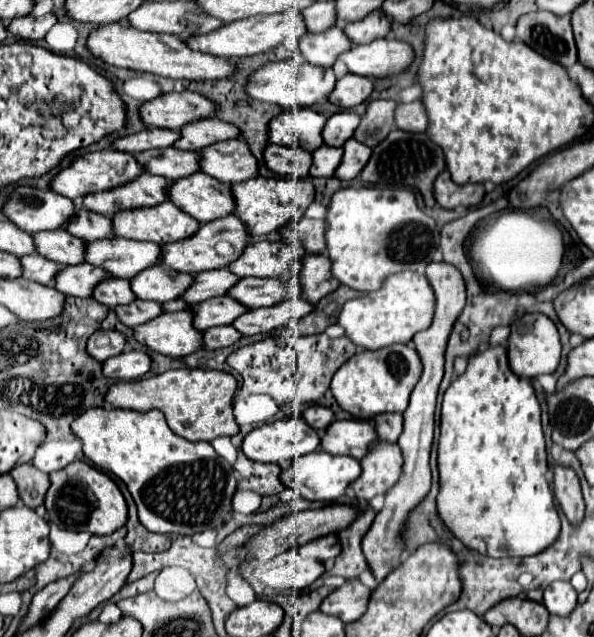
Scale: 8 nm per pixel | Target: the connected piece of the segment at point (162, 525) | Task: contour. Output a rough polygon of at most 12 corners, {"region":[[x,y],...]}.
{"region":[[160,410],[74,420],[150,532],[190,536],[232,514],[234,468]]}

